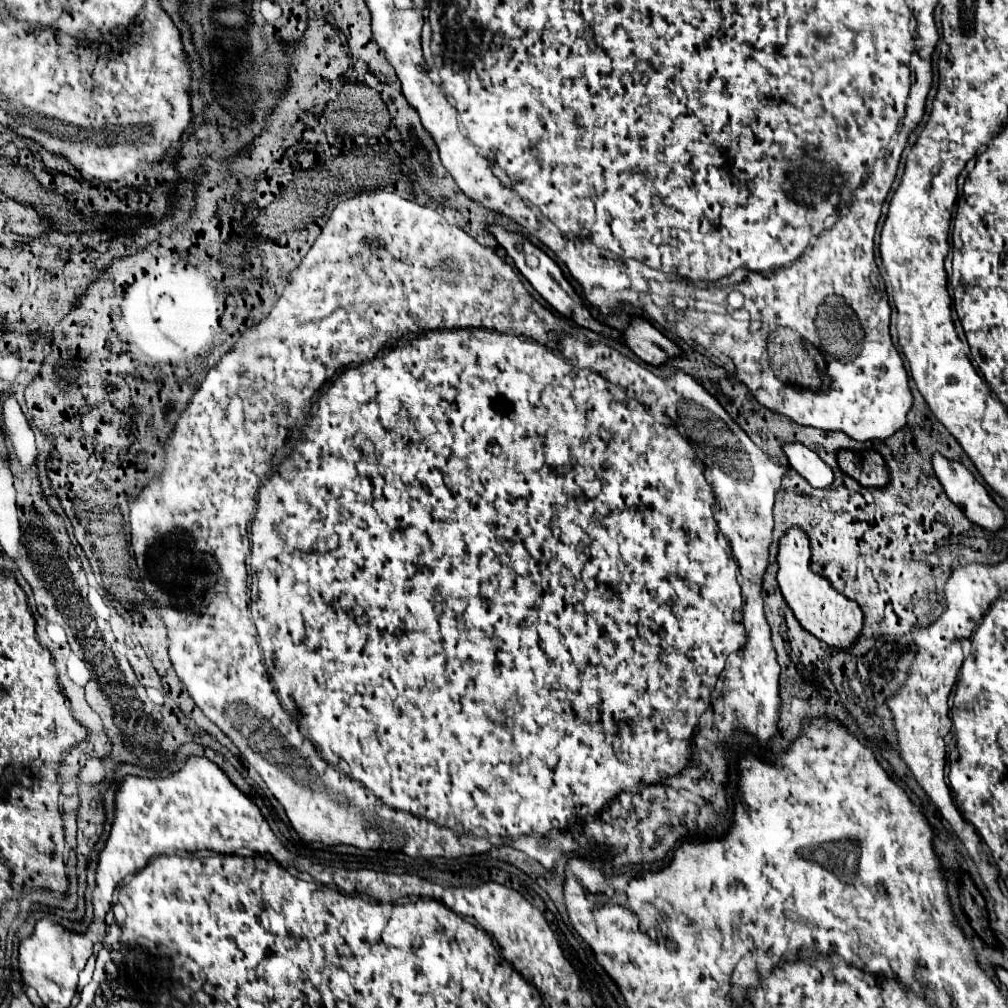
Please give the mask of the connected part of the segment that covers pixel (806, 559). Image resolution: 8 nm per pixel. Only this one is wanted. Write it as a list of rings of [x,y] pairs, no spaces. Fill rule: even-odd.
[[[789,527],[783,533],[779,541],[777,565],[777,583],[801,627],[815,635],[819,641],[827,643],[829,647],[847,649],[861,633],[863,613],[855,601],[841,595],[823,575],[811,569],[811,541],[801,527]]]

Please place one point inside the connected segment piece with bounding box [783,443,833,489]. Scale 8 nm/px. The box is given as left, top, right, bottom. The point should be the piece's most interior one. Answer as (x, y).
(807, 463)

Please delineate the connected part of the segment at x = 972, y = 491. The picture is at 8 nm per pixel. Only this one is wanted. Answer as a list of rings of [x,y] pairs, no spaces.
[[[933,453],[931,463],[947,497],[963,509],[967,519],[987,531],[997,531],[1005,525],[1003,511],[995,505],[987,489],[973,477],[967,467],[963,467],[959,461],[949,461],[941,453]]]

